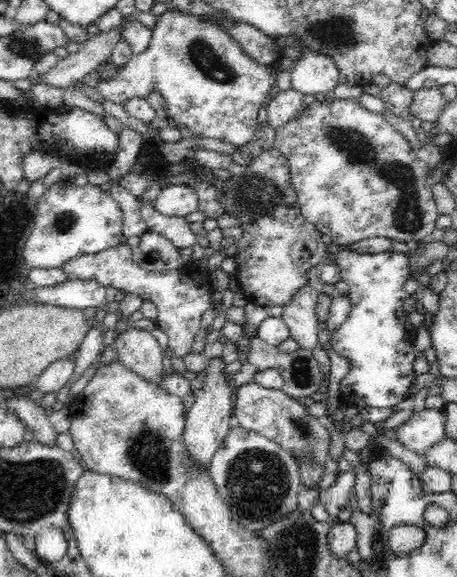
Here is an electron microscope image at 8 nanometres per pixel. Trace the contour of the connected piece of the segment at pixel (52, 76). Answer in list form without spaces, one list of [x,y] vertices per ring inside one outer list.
[[[126,17],[118,28],[100,32],[89,41],[85,41],[76,53],[59,59],[58,65],[50,69],[48,73],[33,73],[27,77],[28,81],[30,83],[43,81],[52,88],[68,88],[76,85],[80,80],[85,80],[86,75],[88,79],[88,73],[92,70],[99,71],[100,66],[110,57],[114,45],[122,40],[124,25],[128,25],[130,21],[136,21],[135,17]]]

